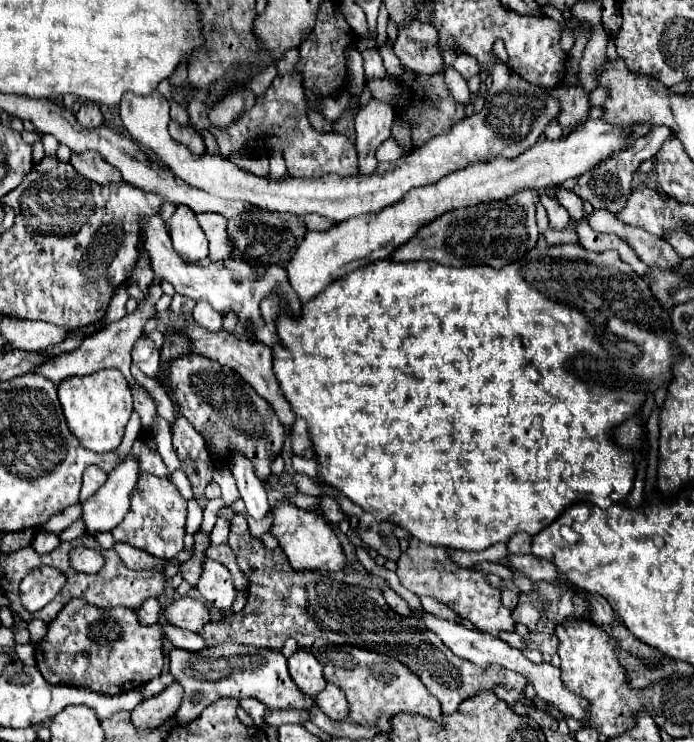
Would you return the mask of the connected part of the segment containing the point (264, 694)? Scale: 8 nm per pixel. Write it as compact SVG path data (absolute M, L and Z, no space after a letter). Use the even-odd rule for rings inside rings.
M224 642L220 646L212 646L208 650L198 650L192 654L190 650L172 648L170 650L170 674L184 688L184 696L180 702L180 710L176 712L176 720L186 724L200 716L200 712L216 702L218 698L256 698L270 710L282 708L302 708L308 710L314 706L312 698L306 698L292 682L288 674L288 664L282 652L276 650L260 650L256 646L240 646L236 642Z

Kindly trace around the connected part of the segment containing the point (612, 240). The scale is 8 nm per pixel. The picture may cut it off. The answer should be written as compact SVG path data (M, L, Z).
M576 222L576 234L580 238L580 244L586 250L592 252L606 252L606 250L616 250L620 254L620 258L627 264L632 266L632 270L642 276L646 272L646 264L636 256L636 252L616 234L602 234L602 232L594 232L586 222Z

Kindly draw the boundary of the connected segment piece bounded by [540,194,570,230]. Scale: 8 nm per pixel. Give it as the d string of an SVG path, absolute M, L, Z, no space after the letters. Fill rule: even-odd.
M542 194L540 196L540 204L546 208L548 212L548 220L550 220L550 228L554 230L566 230L566 226L570 224L570 216L568 212L556 202L556 198L548 196L548 194Z

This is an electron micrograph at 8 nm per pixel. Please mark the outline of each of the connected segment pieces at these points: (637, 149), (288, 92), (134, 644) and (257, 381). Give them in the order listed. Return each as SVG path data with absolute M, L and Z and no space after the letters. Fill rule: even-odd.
M664 126L652 128L646 136L642 136L640 140L636 140L636 144L634 144L630 150L620 152L618 156L608 158L608 162L600 162L600 166L594 166L592 170L584 172L584 176L580 176L578 184L574 186L574 192L576 192L582 200L590 202L594 208L606 208L606 210L610 210L610 212L614 212L614 214L620 212L620 208L626 204L626 200L628 200L628 196L630 196L630 192L632 192L632 190L630 190L632 174L638 170L640 162L644 162L646 158L654 158L656 150L660 150L662 142L664 142L666 138L670 138L670 136L672 136L672 132L670 132L668 128L664 128Z
M292 72L286 76L276 76L270 88L256 98L254 108L246 112L244 118L238 118L226 128L212 126L208 122L208 100L210 94L206 90L192 90L192 88L172 88L172 100L182 104L190 114L190 126L196 132L210 132L216 138L220 154L230 156L232 152L250 148L270 148L270 152L282 152L286 160L286 168L290 176L298 178L318 178L324 174L340 174L340 176L354 176L358 174L358 154L354 142L338 132L318 132L308 120L308 102L304 94L302 74Z
M72 600L48 624L48 634L36 646L36 666L50 684L88 688L106 696L136 690L162 672L162 628L140 624L128 608L96 608Z
M190 322L184 328L184 334L188 334L188 338L192 338L192 352L212 358L214 362L220 362L222 366L228 366L232 370L236 370L264 400L270 402L270 406L274 408L276 416L280 418L280 422L284 426L292 426L292 422L296 420L294 412L290 410L286 398L282 398L282 392L278 388L278 380L272 372L272 348L264 346L262 342L246 342L246 340L238 340L236 336L228 334L228 332L220 332L220 334L208 334L202 326L196 326L196 322Z

